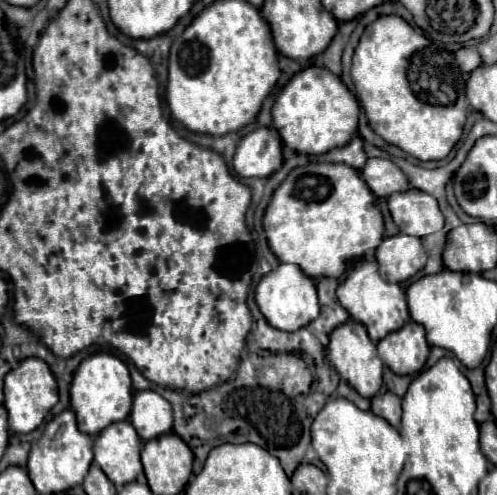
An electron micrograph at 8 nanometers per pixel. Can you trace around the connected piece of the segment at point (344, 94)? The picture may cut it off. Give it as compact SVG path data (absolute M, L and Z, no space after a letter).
M317 66L305 68L299 74L295 74L273 104L273 128L279 132L283 144L299 154L325 154L333 148L345 146L357 134L357 116L359 116L359 104L347 90L347 86L327 68Z

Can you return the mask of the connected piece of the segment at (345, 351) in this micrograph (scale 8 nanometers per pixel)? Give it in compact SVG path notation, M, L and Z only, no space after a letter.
M343 324L329 336L329 346L327 346L327 356L329 362L337 368L339 376L347 380L363 398L371 398L379 392L383 384L383 362L377 358L377 348L369 340L363 324Z

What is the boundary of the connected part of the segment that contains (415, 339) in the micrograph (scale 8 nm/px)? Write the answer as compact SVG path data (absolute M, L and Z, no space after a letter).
M407 322L401 330L391 332L387 338L379 342L379 356L395 374L417 374L427 362L429 356L429 344L425 340L425 330L417 322Z

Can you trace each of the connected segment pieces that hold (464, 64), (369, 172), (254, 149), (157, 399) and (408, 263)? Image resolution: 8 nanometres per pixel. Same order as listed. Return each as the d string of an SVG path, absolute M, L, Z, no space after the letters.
M461 48L455 52L455 60L463 72L473 72L475 68L481 66L481 56L477 54L475 48Z
M371 158L361 170L361 178L367 182L371 192L379 198L387 198L395 192L409 190L409 180L403 170L387 158Z
M257 128L247 134L233 156L233 170L243 178L267 178L283 164L281 140L271 128Z
M153 390L135 392L129 418L143 442L153 440L161 434L169 434L173 430L173 408L163 396Z
M407 234L383 238L375 256L379 262L381 276L387 282L395 282L395 284L415 276L419 270L423 270L427 262L427 254L421 240Z

